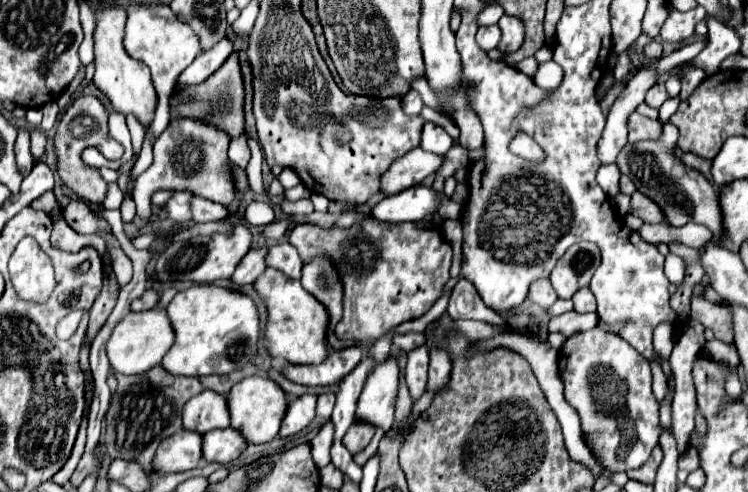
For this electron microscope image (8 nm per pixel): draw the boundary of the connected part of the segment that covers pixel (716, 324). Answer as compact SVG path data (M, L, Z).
M698 284L694 288L690 318L696 320L696 322L700 322L702 326L710 328L716 338L722 338L722 340L732 342L730 312L724 306L720 306L720 304L712 304L712 302L704 300L700 294L702 294L702 284Z

